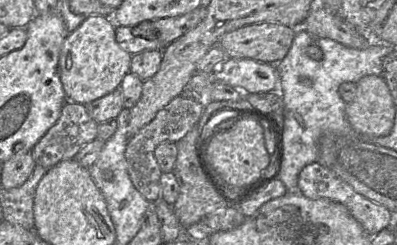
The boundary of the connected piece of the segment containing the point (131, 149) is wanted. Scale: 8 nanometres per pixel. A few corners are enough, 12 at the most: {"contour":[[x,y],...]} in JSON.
{"contour":[[177,96],[129,138],[127,170],[149,202],[161,199],[154,156],[197,124],[205,106]]}

